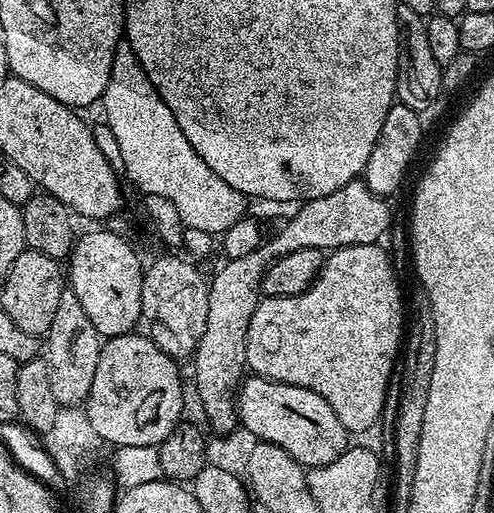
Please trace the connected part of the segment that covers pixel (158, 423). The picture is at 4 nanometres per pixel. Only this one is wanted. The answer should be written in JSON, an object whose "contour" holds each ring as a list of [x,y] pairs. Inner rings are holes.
{"contour":[[[129,334],[114,336],[103,341],[94,382],[86,401],[86,415],[94,434],[101,440],[109,440],[117,449],[128,446],[160,445],[182,420],[185,386],[180,385],[181,366],[150,340],[147,335]]]}

